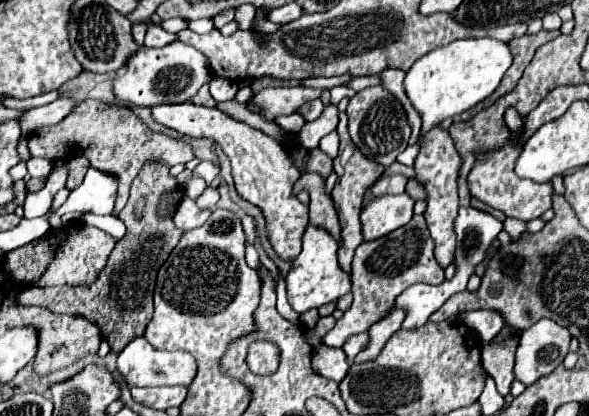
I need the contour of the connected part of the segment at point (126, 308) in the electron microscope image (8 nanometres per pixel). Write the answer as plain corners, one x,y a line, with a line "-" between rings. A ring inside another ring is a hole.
147,163
139,175
135,177
131,185
131,197
127,205
121,209
119,219
125,223
127,233
125,237
115,245
107,267
101,271
95,283
83,285
83,287
25,287
21,289
21,295
17,295
17,303
21,305
35,305
49,309
53,313
67,313
75,317
85,317
101,329
101,337
109,343
113,353
121,353
125,343
133,341
135,337
143,335
149,319
153,317
153,287
159,265
165,263
173,247
181,239
181,231
175,229
171,223
171,217
159,217
157,215
157,203
159,197
177,187
175,177
169,177
169,169
161,163
-
139,197
145,199
143,219
135,217
135,203

